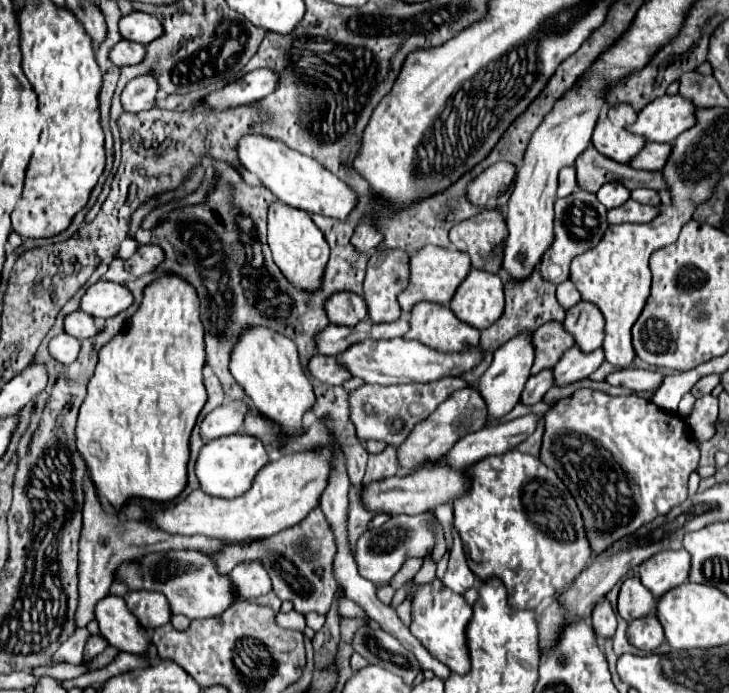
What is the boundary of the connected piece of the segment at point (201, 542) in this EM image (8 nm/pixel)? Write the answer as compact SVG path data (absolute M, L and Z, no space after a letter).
M89 471L83 481L83 529L79 539L79 609L77 609L77 627L85 627L93 619L93 605L105 597L113 585L113 571L123 561L137 559L153 551L171 551L171 549L197 549L209 553L209 549L221 549L223 541L209 541L209 537L181 537L169 535L155 527L149 527L143 521L121 521L115 511L105 511L97 489L91 481Z

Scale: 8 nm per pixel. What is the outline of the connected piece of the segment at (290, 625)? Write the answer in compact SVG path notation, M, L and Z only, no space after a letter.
M289 611L289 613L277 613L275 617L275 623L279 627L285 627L285 629L297 629L297 631L303 631L305 629L305 617L297 611Z

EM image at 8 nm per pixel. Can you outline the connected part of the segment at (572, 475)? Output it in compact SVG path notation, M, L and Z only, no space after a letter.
M577 389L571 397L565 397L565 399L559 399L547 413L545 413L545 433L543 433L543 443L541 443L541 461L553 469L559 479L565 483L565 487L571 491L573 499L577 501L577 507L583 515L583 525L585 525L585 533L587 533L587 541L591 545L591 551L593 551L593 557L597 557L599 553L607 551L613 543L617 543L619 539L627 537L627 535L633 535L639 527L647 525L653 517L657 515L663 515L663 513L669 513L671 507L683 503L687 499L687 479L689 475L697 469L699 465L699 443L693 439L691 435L691 429L687 427L687 423L683 423L683 419L677 415L677 413L671 413L671 411L665 411L661 407L657 407L655 403L651 401L645 401L641 397L611 397L603 391L595 391L595 389Z

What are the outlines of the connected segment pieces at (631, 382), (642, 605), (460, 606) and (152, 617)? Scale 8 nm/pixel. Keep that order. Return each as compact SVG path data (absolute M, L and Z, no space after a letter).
M621 369L621 371L613 371L605 377L605 381L609 385L619 385L619 387L627 387L633 391L647 391L647 389L657 389L663 383L663 373L659 371L651 371L651 369Z
M629 577L625 579L621 593L619 593L619 603L617 603L617 611L619 615L631 623L633 619L645 617L655 609L655 599L653 595L641 585L639 577Z
M435 577L431 583L417 585L415 581L407 581L403 587L407 587L407 595L413 593L411 601L411 633L421 641L421 645L443 665L447 665L455 673L467 673L469 671L469 657L467 657L467 643L465 643L465 627L471 619L471 605L465 601L463 595L453 593L449 587L443 585L439 577Z
M129 591L125 597L129 611L141 621L143 627L155 629L171 619L171 609L163 593L157 591Z

